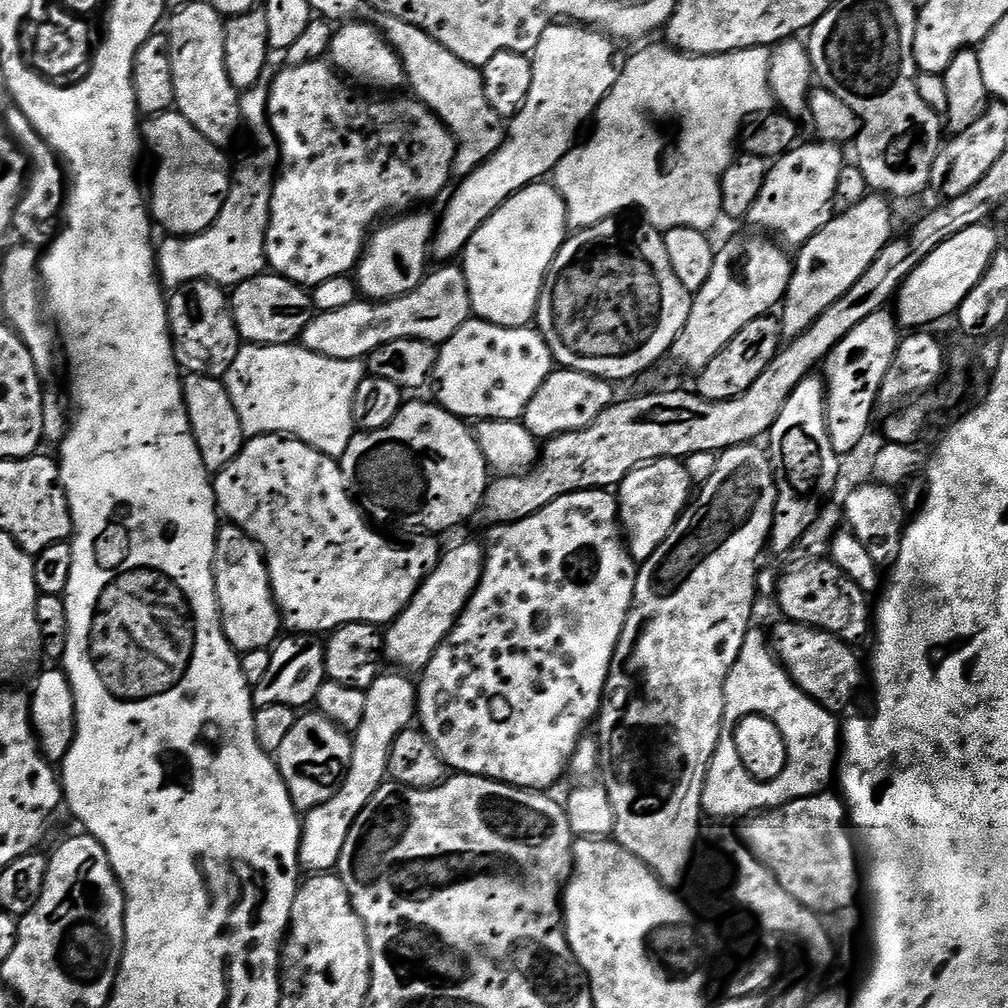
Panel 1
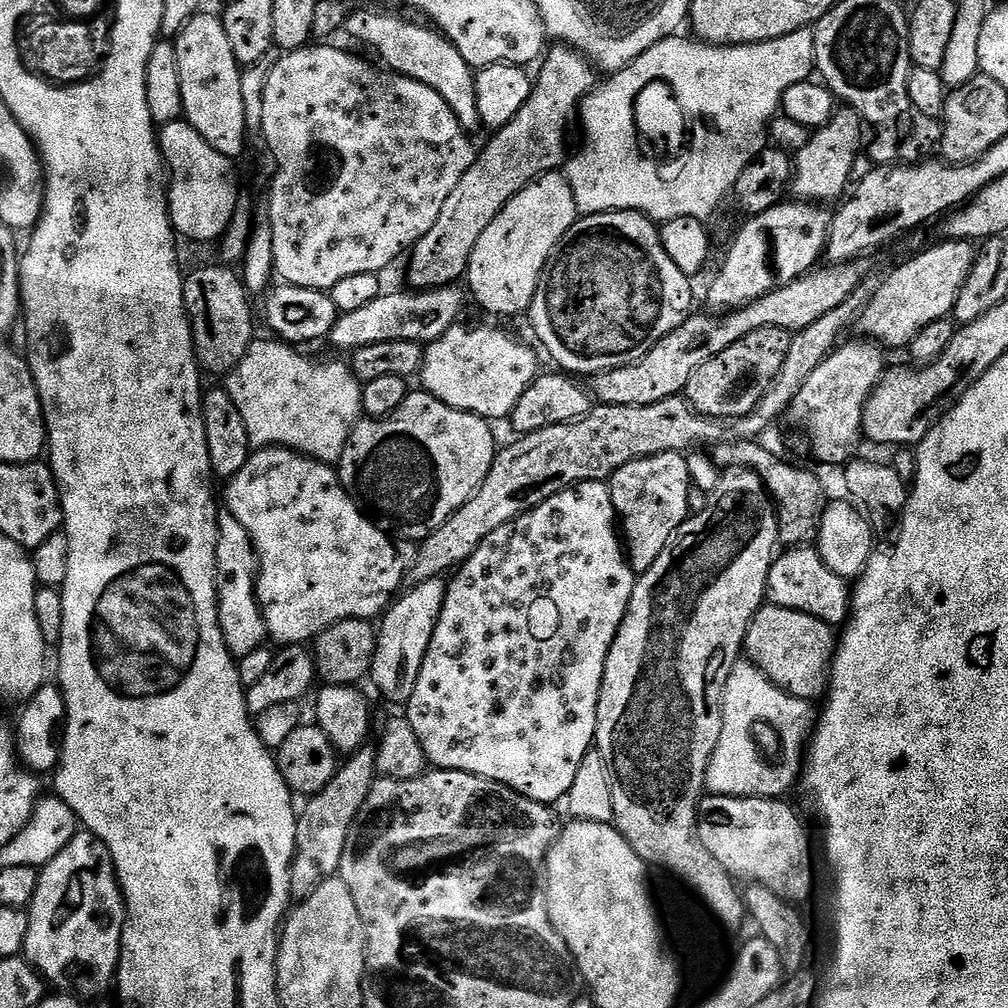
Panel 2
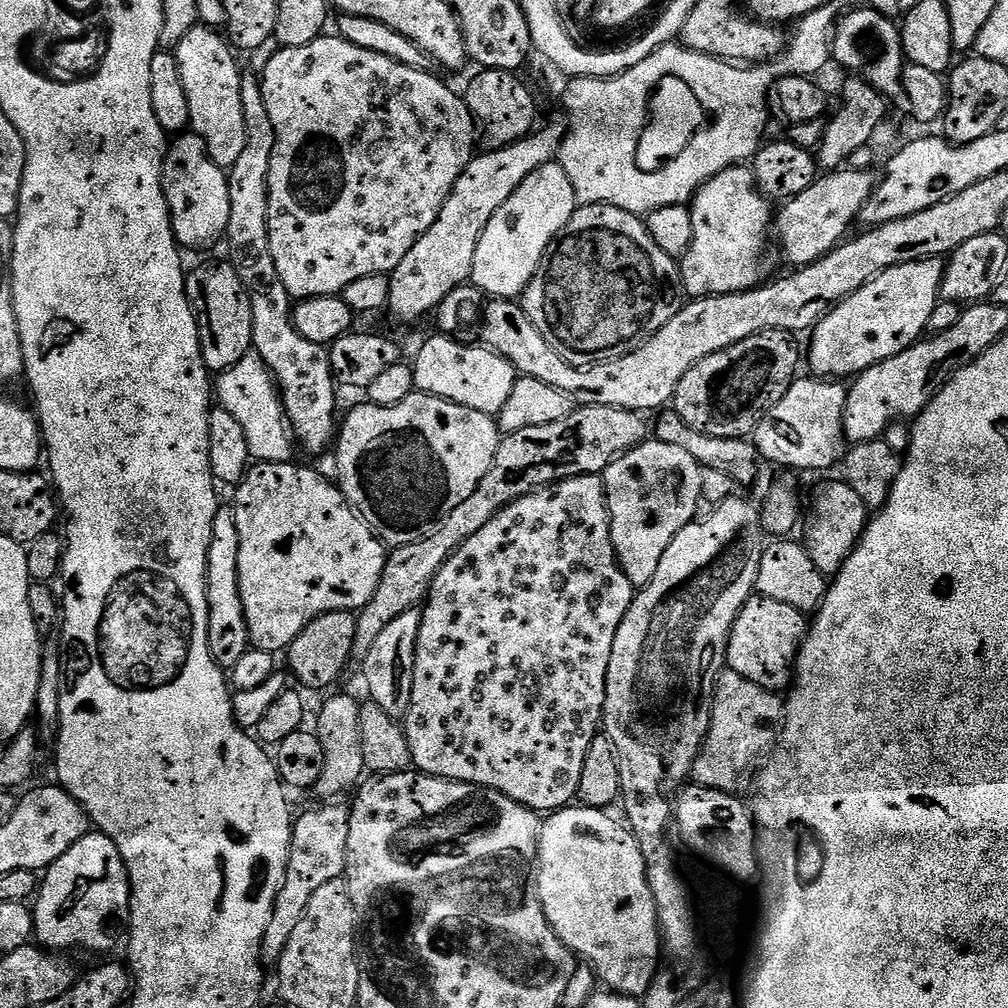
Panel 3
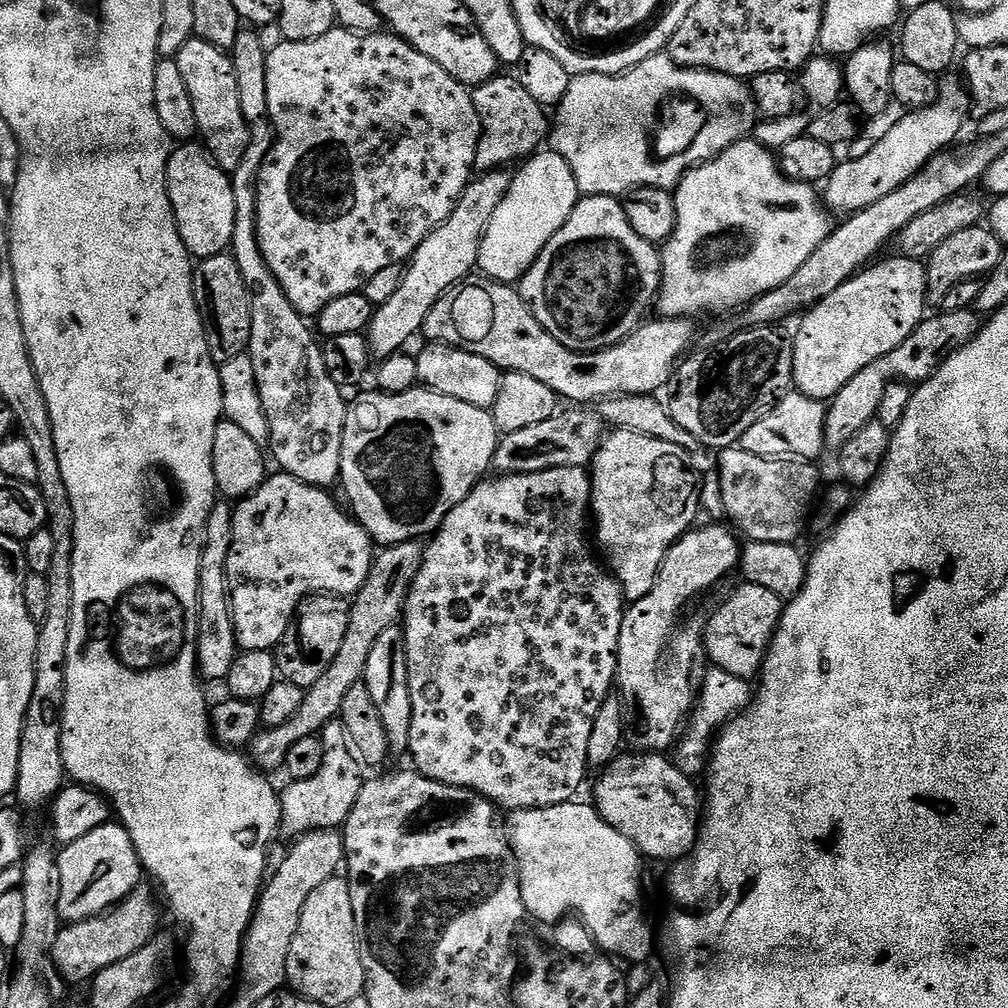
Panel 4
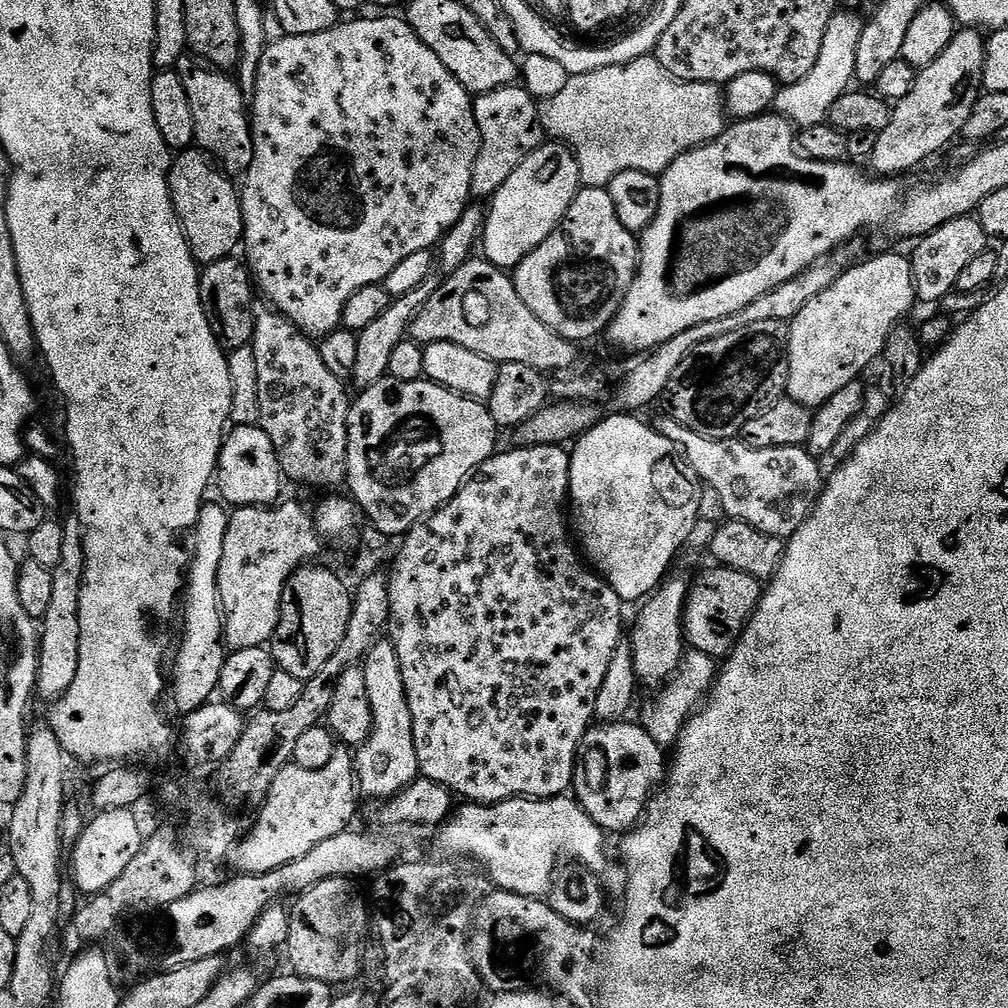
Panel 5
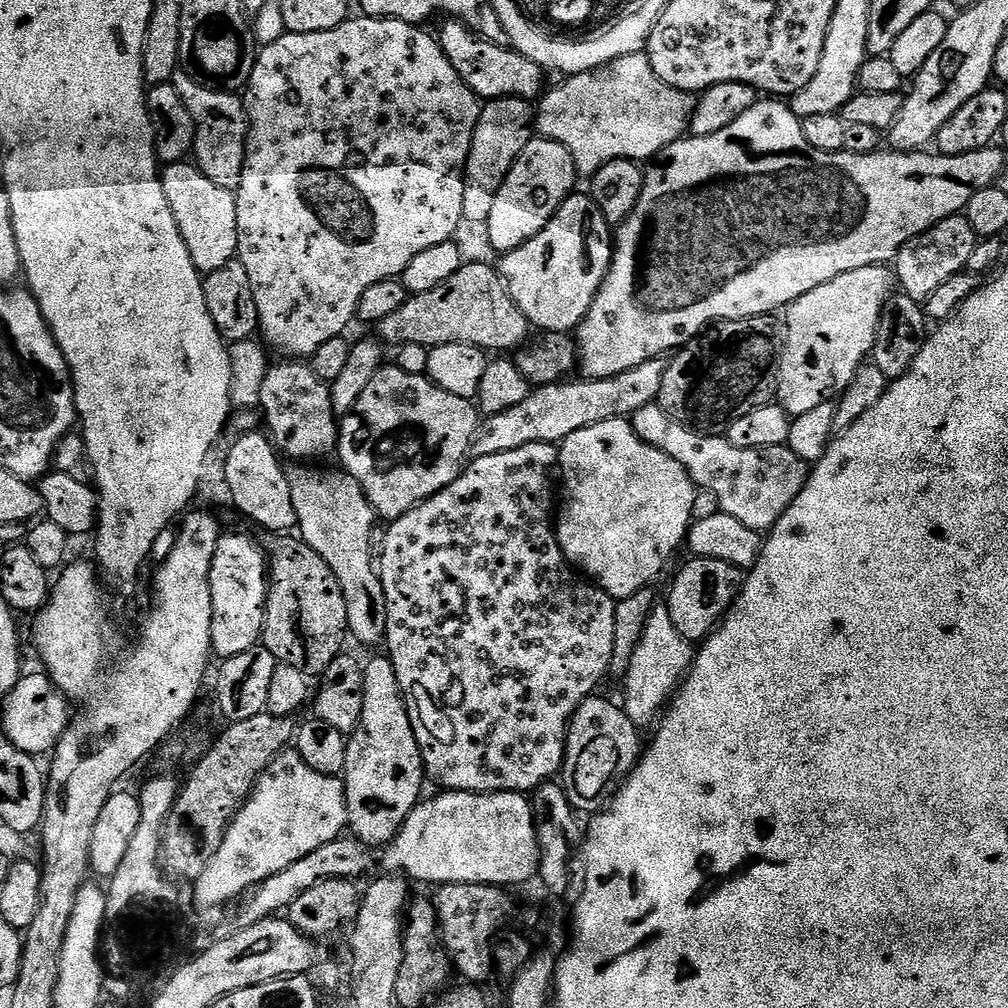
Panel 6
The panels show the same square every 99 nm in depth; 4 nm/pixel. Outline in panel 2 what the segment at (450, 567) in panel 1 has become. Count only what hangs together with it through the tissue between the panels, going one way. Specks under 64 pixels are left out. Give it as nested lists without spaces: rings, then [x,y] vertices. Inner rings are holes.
[[[437,578],[421,580],[411,586],[413,588],[409,587],[383,613],[379,621],[381,624],[378,624],[376,633],[376,653],[372,659],[370,673],[370,680],[376,683],[377,690],[390,703],[400,706],[406,706],[410,702],[410,694],[414,694],[414,686],[418,686],[418,674],[422,670],[430,638],[434,634],[434,626],[438,626],[438,618],[442,614],[446,584],[443,579]]]

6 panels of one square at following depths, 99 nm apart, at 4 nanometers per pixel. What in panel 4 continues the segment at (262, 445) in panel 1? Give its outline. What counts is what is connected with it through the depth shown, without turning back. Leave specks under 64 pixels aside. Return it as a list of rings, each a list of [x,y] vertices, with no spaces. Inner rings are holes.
[[[283,474],[269,475],[263,484],[258,486],[249,496],[245,496],[232,510],[232,545],[228,555],[228,601],[232,604],[232,621],[236,631],[236,646],[240,652],[272,652],[279,648],[286,630],[296,618],[296,611],[300,609],[300,604],[313,594],[323,594],[326,596],[338,596],[341,598],[351,598],[366,582],[366,578],[372,569],[374,559],[374,541],[372,535],[363,528],[347,511],[344,512],[336,505],[336,500],[331,495],[331,491],[315,488],[306,482],[302,482],[293,476]]]

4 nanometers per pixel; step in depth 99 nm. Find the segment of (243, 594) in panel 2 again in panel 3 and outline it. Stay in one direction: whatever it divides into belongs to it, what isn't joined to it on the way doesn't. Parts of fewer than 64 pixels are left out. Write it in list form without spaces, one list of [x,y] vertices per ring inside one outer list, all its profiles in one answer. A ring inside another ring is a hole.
[[[222,506],[212,523],[206,594],[208,595],[208,637],[210,650],[220,667],[230,670],[246,654],[250,647],[246,614],[242,610],[242,598],[238,590],[238,526],[236,509]]]

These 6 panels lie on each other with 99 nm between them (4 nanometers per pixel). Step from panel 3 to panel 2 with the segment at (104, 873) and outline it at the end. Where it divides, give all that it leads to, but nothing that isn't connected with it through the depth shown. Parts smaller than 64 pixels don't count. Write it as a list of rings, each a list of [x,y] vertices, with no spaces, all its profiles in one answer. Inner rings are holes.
[[[87,830],[77,831],[76,837],[49,864],[44,865],[40,872],[38,890],[34,894],[30,907],[27,909],[27,914],[28,933],[26,934],[26,942],[22,953],[23,959],[27,960],[51,987],[53,984],[56,987],[53,989],[57,993],[79,998],[91,998],[90,996],[100,996],[108,987],[113,987],[116,973],[120,967],[120,943],[122,942],[122,934],[126,923],[126,909],[124,907],[124,894],[120,891],[120,881],[116,878],[116,863],[112,861],[110,850],[97,836],[93,836]]]

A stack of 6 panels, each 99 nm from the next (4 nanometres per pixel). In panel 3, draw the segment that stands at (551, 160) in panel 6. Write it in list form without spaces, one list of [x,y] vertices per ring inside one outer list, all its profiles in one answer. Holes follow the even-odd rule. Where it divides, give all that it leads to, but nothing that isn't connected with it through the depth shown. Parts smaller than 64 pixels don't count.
[[[559,162],[534,170],[534,174],[525,178],[522,186],[518,186],[502,206],[498,206],[494,218],[486,222],[486,230],[482,230],[482,238],[478,238],[478,250],[474,250],[471,283],[488,298],[516,300],[523,297],[546,250],[566,222],[570,222],[577,207],[570,174],[566,174]]]

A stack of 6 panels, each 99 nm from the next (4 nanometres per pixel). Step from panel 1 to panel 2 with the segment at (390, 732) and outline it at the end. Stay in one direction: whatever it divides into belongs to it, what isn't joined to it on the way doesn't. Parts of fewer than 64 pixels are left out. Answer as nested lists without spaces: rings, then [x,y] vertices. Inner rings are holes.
[[[375,747],[359,748],[345,760],[348,761],[345,764],[343,761],[337,767],[334,778],[330,778],[328,785],[322,791],[317,792],[315,796],[307,797],[305,804],[308,805],[304,809],[302,807],[299,809],[296,821],[296,856],[292,859],[292,894],[297,901],[304,900],[323,880],[331,880],[339,873],[342,854],[348,841],[348,832],[352,829],[352,823],[358,818],[358,814],[370,794],[372,783],[378,778]]]

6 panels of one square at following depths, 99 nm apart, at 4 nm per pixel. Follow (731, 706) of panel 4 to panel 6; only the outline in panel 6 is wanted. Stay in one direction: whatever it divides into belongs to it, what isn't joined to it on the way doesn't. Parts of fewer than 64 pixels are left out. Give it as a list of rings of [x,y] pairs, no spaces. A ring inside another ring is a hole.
[[[653,607],[646,622],[646,630],[634,650],[634,658],[630,658],[630,670],[622,678],[624,684],[622,707],[637,729],[645,730],[644,728],[648,727],[651,729],[659,721],[678,685],[687,677],[693,659],[693,641],[678,634],[667,607]]]

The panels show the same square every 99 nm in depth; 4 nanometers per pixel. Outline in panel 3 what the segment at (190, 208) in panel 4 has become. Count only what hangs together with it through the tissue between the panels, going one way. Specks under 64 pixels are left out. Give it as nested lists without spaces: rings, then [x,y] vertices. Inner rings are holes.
[[[188,130],[177,135],[168,145],[168,154],[164,158],[164,197],[168,199],[168,209],[172,215],[172,225],[176,243],[181,249],[212,248],[228,235],[230,226],[230,186],[228,172],[212,160],[206,142],[195,132]]]

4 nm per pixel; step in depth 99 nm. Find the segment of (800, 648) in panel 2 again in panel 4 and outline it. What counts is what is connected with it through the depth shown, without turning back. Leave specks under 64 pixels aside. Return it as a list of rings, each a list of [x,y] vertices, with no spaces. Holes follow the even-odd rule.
[[[747,582],[741,585],[725,604],[723,601],[708,617],[708,624],[704,628],[704,648],[715,667],[752,682],[764,667],[764,655],[772,645],[776,627],[780,625],[785,601],[774,594],[774,590],[766,590],[766,586],[754,586]]]

